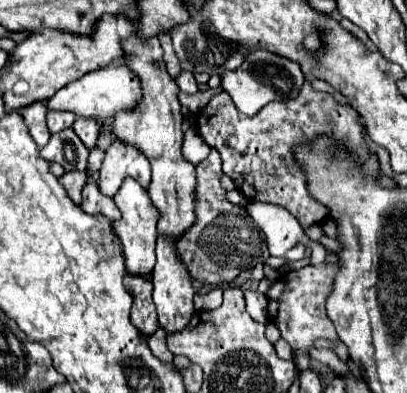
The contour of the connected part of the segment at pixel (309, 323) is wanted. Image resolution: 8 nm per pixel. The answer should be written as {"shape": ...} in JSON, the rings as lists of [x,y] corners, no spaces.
{"shape":[[[315,265],[315,267],[303,267],[297,271],[287,273],[285,277],[277,279],[273,283],[273,287],[267,291],[267,301],[269,301],[269,319],[271,323],[277,325],[277,329],[281,331],[281,337],[293,347],[293,351],[297,351],[297,367],[307,369],[309,367],[309,355],[307,355],[307,347],[313,347],[315,339],[319,337],[327,337],[335,341],[333,351],[339,355],[341,361],[347,359],[347,351],[345,345],[337,339],[337,333],[333,331],[333,323],[329,323],[329,317],[325,315],[325,299],[331,291],[333,279],[337,273],[337,265]]]}

